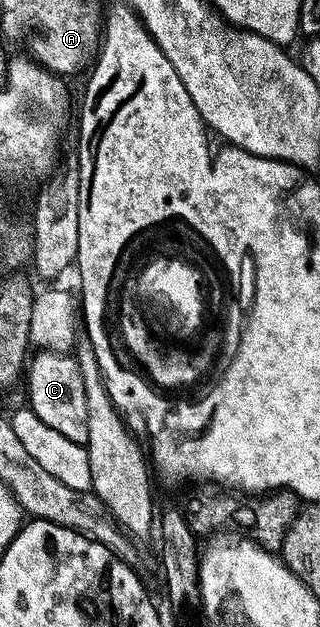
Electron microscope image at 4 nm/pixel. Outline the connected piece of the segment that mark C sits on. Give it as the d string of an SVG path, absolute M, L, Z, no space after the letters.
M42 353L39 355L39 359L35 361L34 365L31 364L28 371L28 379L30 375L29 410L34 411L36 417L40 417L40 421L44 425L48 425L48 429L56 429L56 433L68 437L68 441L86 447L88 444L88 405L86 404L86 396L82 385L82 370L77 358L70 353Z

